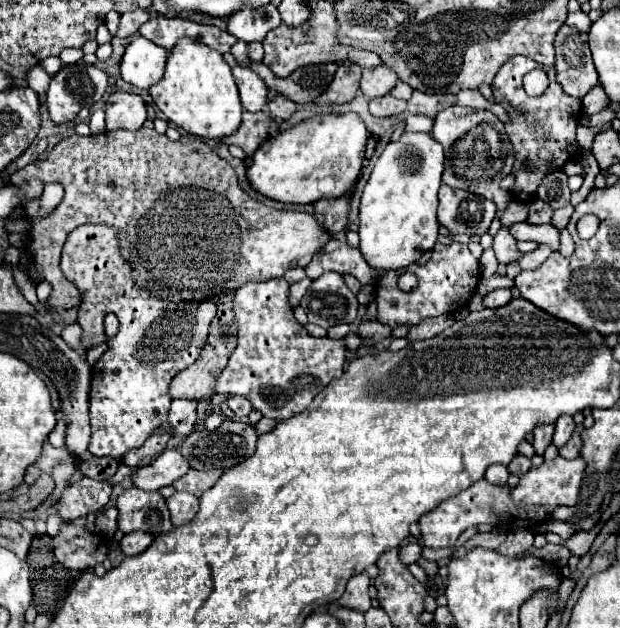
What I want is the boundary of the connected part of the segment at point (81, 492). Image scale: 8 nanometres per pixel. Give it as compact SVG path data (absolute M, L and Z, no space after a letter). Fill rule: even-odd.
M81 477L71 483L57 501L57 515L71 523L87 513L99 513L111 495L111 485L107 481L95 481L89 477Z

